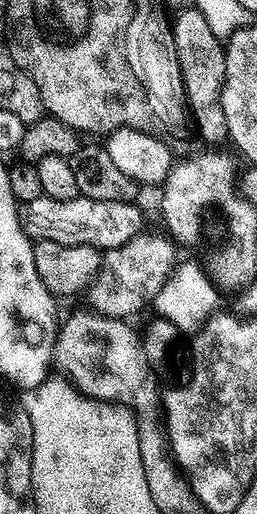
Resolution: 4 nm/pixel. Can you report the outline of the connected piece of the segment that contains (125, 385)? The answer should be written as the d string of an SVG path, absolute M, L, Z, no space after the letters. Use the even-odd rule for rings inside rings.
M91 310L75 312L60 325L54 348L54 365L85 396L93 400L121 404L136 418L136 434L141 437L141 416L153 416L161 420L161 394L157 382L158 373L150 366L142 337L122 317L101 316Z

